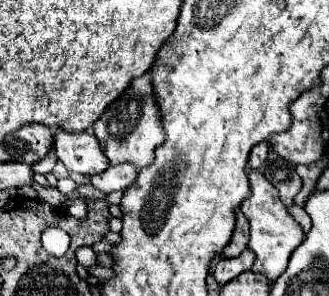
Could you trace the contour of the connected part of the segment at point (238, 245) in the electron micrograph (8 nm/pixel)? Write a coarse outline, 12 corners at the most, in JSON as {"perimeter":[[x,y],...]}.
{"perimeter":[[238,207],[236,227],[222,257],[240,255],[248,243],[248,219]]}

